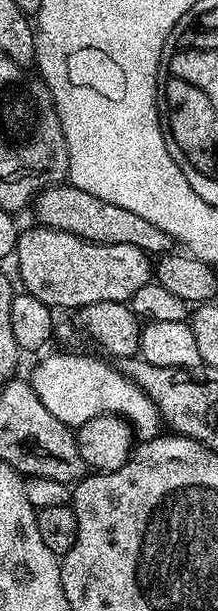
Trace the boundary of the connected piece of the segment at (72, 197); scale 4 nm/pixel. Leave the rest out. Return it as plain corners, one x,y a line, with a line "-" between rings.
57,184
40,191
34,199
35,221
41,226
49,226
62,232
70,232
74,236
84,238
88,242
98,244
134,244
134,248
142,248
150,256
167,254
174,243
162,228
129,212
127,208
118,208
118,204
110,204
106,200
98,200
98,196
90,196
90,192
82,192
82,188
71,184

